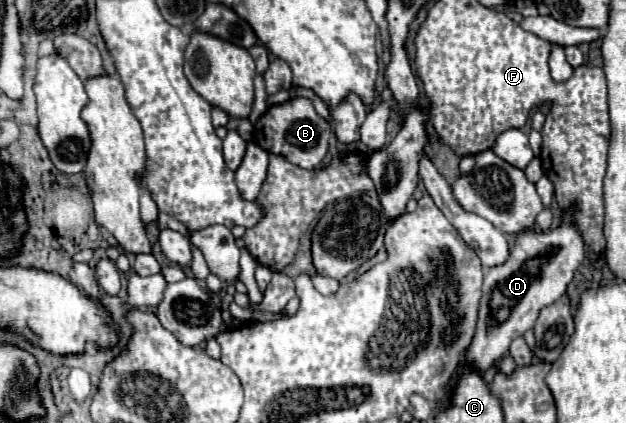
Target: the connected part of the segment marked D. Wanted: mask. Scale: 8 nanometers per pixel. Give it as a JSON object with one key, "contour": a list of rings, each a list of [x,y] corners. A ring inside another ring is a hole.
{"contour":[[[562,214],[562,226],[552,232],[524,230],[516,236],[516,246],[510,252],[510,260],[502,268],[490,268],[484,274],[482,300],[478,312],[478,326],[472,344],[466,350],[464,362],[484,374],[490,366],[500,362],[508,352],[514,338],[524,336],[542,308],[554,304],[566,294],[574,270],[582,264],[584,250],[582,234],[572,226],[570,214]]]}

